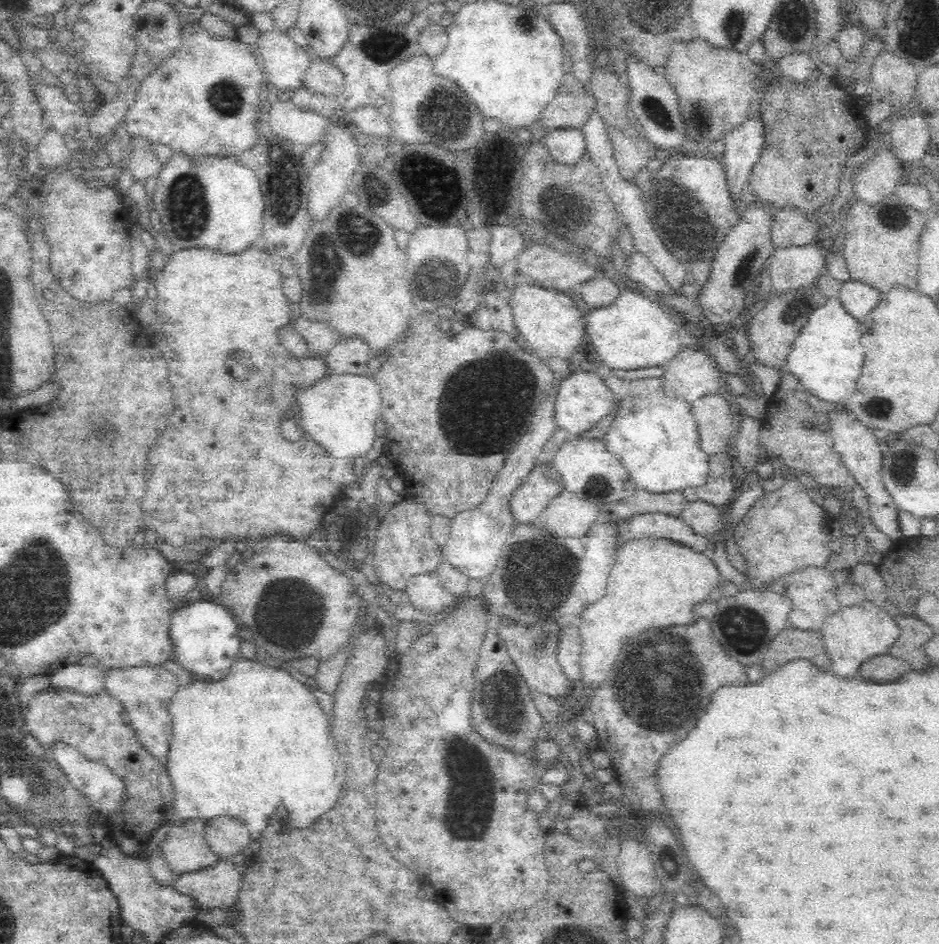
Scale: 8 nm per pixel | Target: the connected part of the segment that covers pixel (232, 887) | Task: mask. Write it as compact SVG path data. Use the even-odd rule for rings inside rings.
M219 859L216 864L201 871L177 875L174 888L196 899L202 908L224 909L238 898L240 871L231 859Z

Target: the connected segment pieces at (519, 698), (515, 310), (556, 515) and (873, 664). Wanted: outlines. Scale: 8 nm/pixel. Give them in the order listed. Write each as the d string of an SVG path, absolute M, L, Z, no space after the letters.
M493 623L488 624L484 630L476 670L470 700L474 728L490 743L496 742L520 753L533 754L533 742L538 737L544 718L530 696L525 678L512 660L506 643L500 638Z
M530 282L518 284L512 289L507 303L512 311L512 325L515 338L522 344L528 344L527 350L536 352L542 359L560 356L567 359L572 356L574 349L585 340L582 315L578 307L572 306L571 296L567 292L548 292Z
M562 490L544 508L544 512L536 524L544 526L546 530L550 530L556 536L572 538L584 536L590 530L598 510L598 506L582 500L574 492Z
M886 652L866 659L860 666L862 678L868 682L896 682L912 670L908 661Z

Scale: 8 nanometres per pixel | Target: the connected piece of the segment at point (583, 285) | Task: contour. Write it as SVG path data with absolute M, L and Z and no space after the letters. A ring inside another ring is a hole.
M599 274L581 282L576 289L589 310L610 304L620 294L614 281Z

